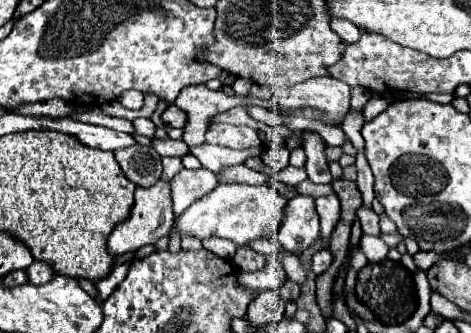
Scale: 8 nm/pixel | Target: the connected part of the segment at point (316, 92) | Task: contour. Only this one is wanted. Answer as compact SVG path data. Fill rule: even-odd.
M315 77L315 79L307 79L305 83L297 83L293 87L281 87L273 99L285 107L285 109L291 109L291 111L299 111L299 109L317 109L321 113L325 113L325 121L327 125L341 125L343 117L347 115L349 111L349 91L351 87L343 81L337 81L333 77Z

